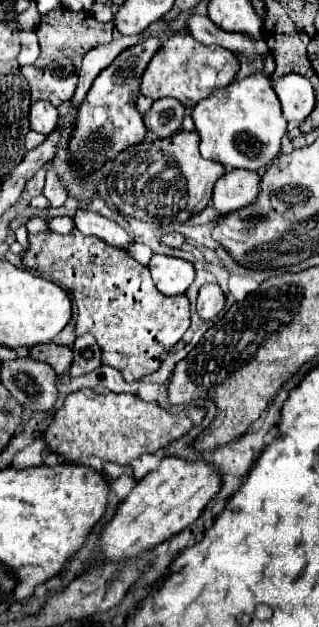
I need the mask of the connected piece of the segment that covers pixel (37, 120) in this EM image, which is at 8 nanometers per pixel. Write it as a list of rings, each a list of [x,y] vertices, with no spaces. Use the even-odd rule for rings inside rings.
[[[37,101],[31,105],[29,123],[31,123],[33,131],[49,135],[55,129],[57,119],[59,119],[59,111],[53,105],[49,105],[47,101]]]

